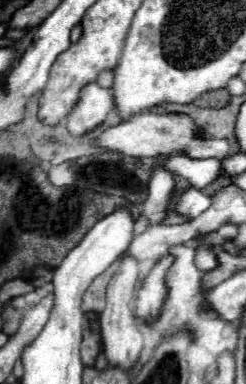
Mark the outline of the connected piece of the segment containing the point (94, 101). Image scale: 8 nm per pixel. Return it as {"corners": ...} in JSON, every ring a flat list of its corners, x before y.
{"corners":[[89,84,81,90,79,104,67,116,65,124,73,136,85,136,93,128,101,126,107,114,113,110,113,92,99,84]]}

